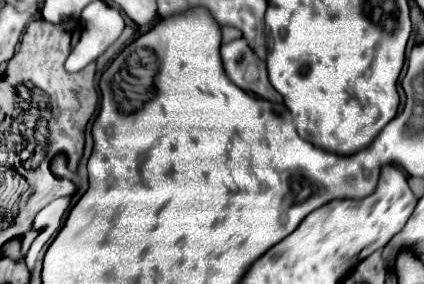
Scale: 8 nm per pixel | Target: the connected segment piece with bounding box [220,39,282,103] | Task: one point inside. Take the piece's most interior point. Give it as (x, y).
(241, 64)

